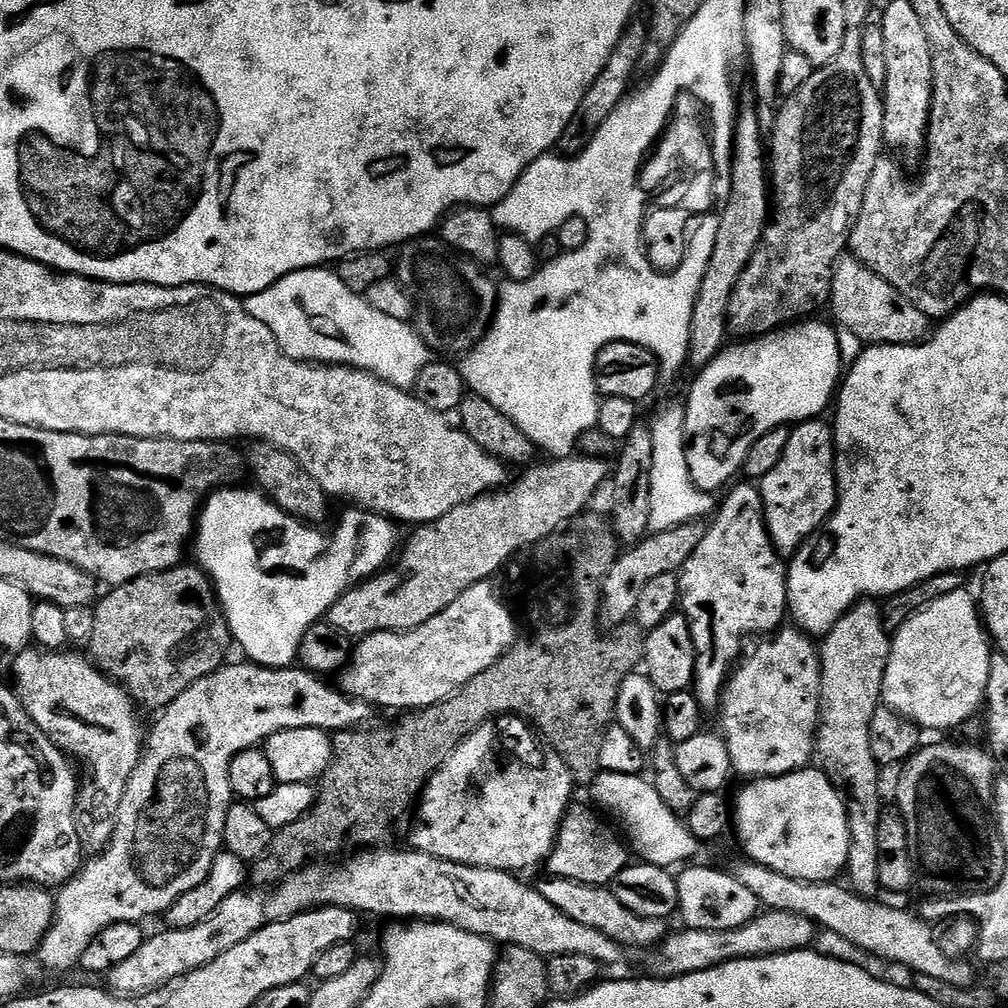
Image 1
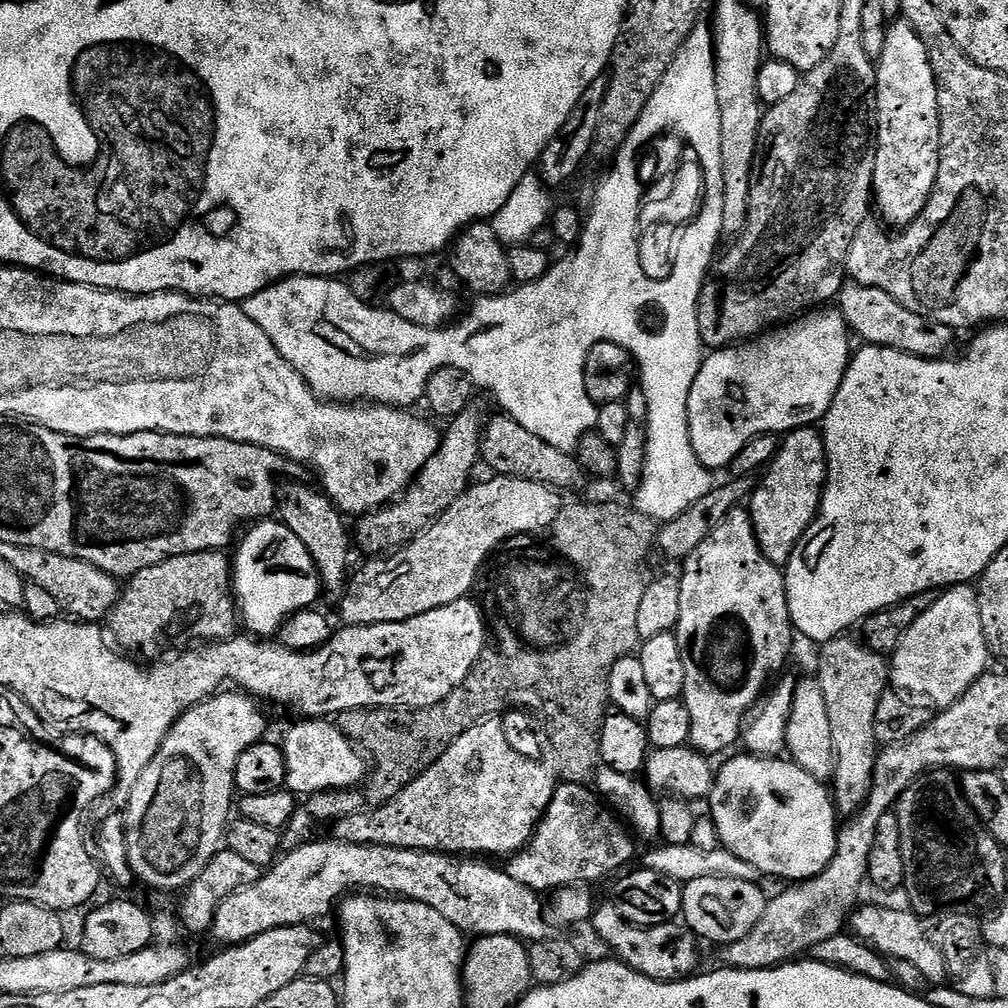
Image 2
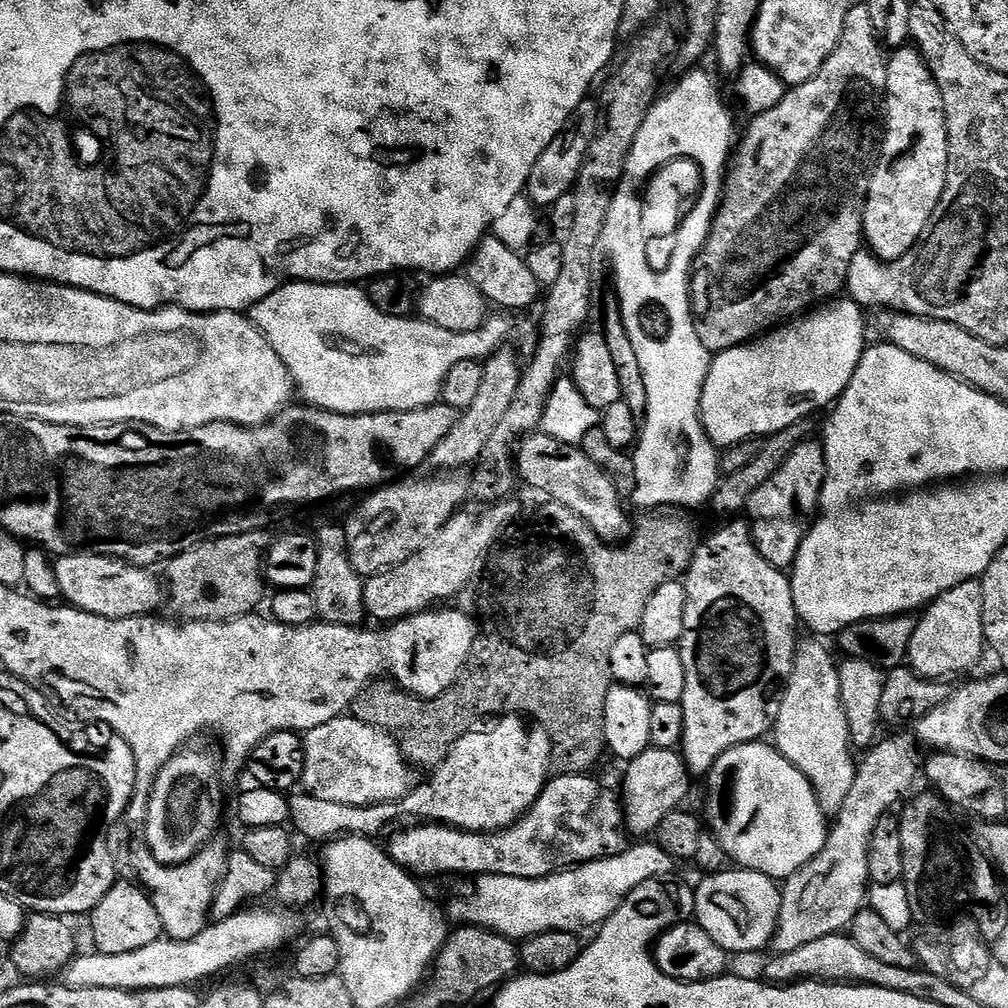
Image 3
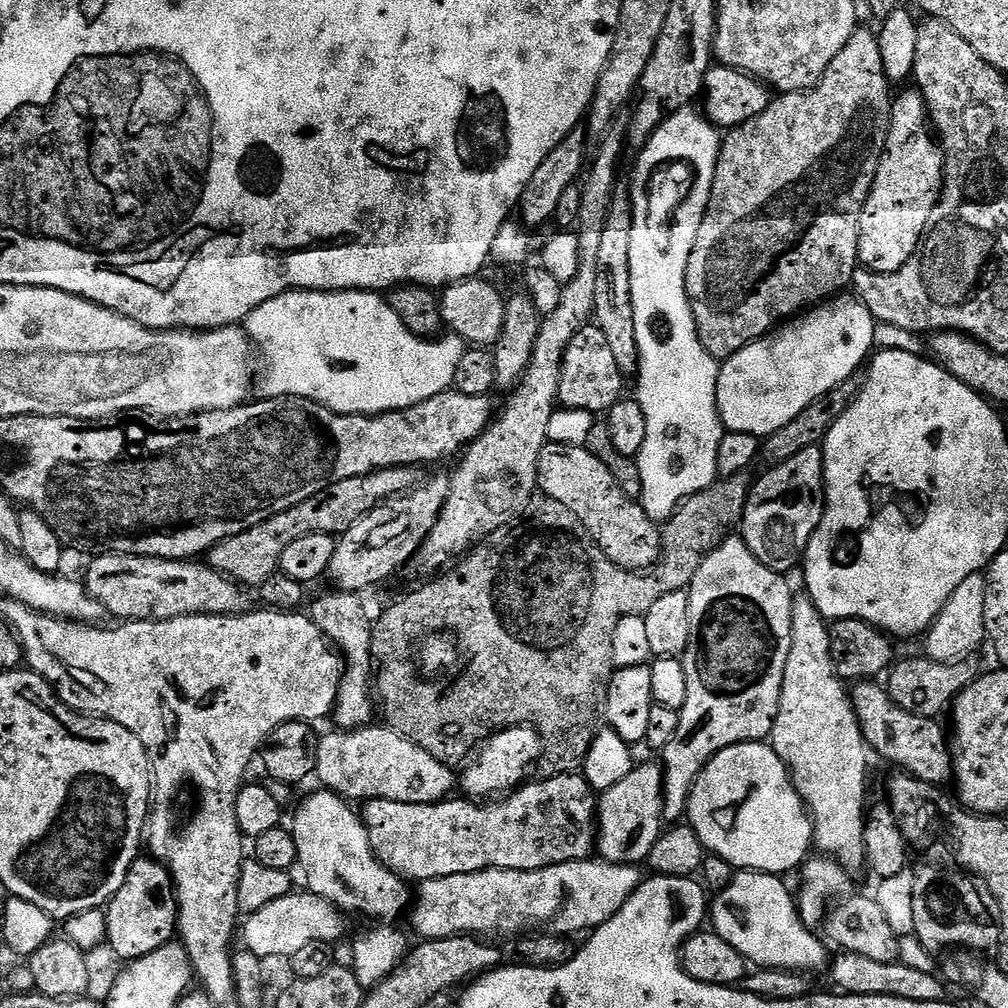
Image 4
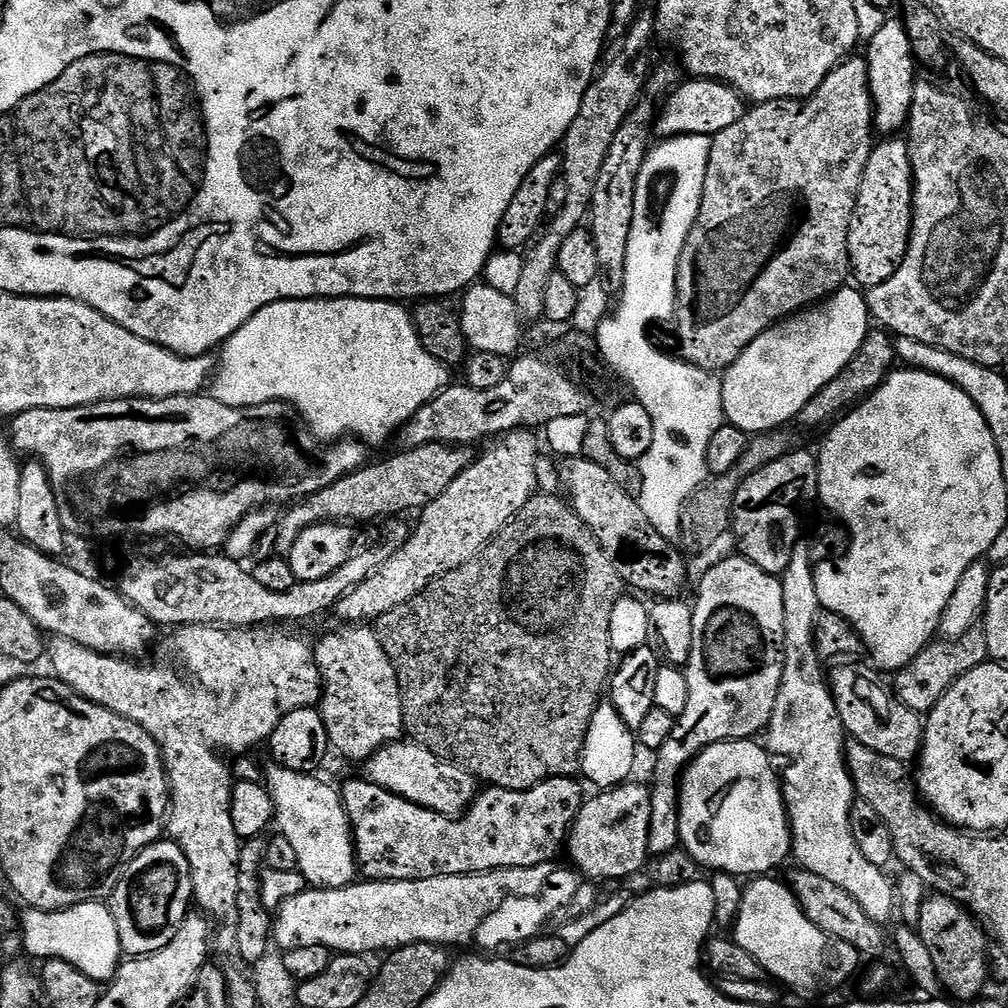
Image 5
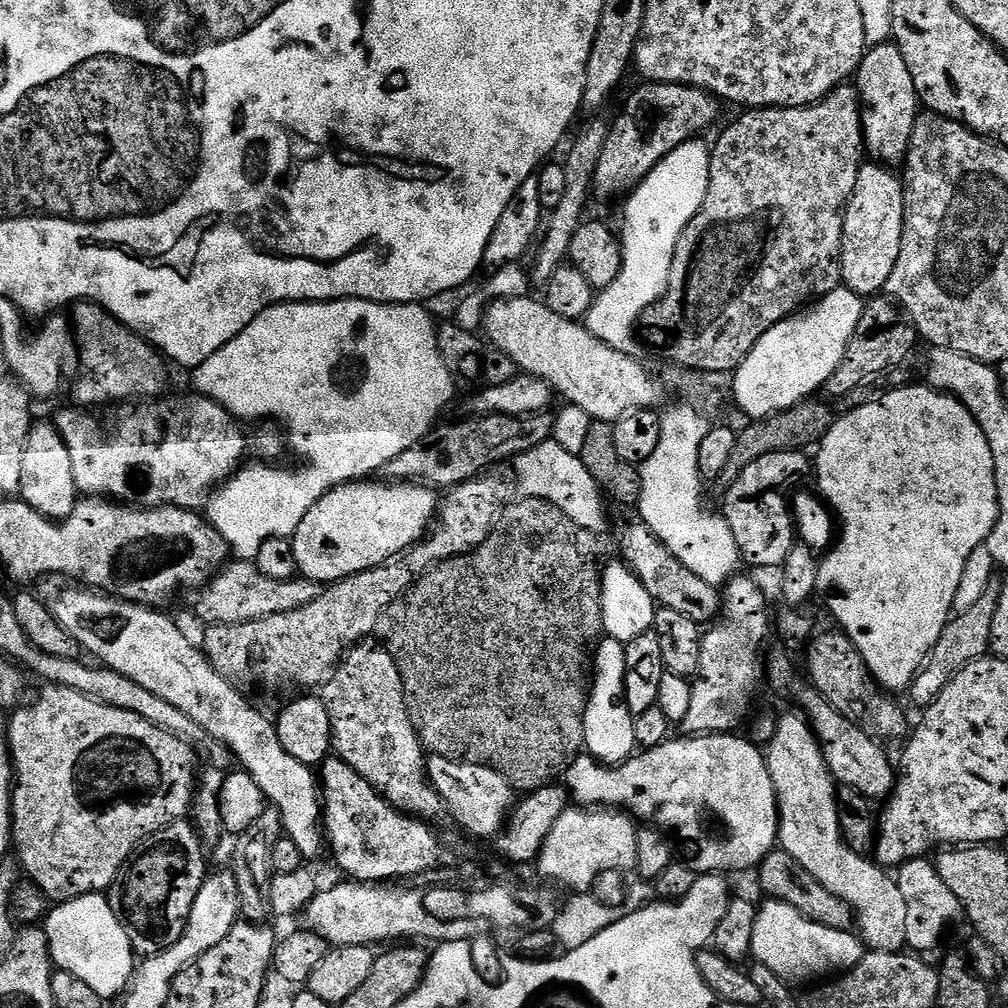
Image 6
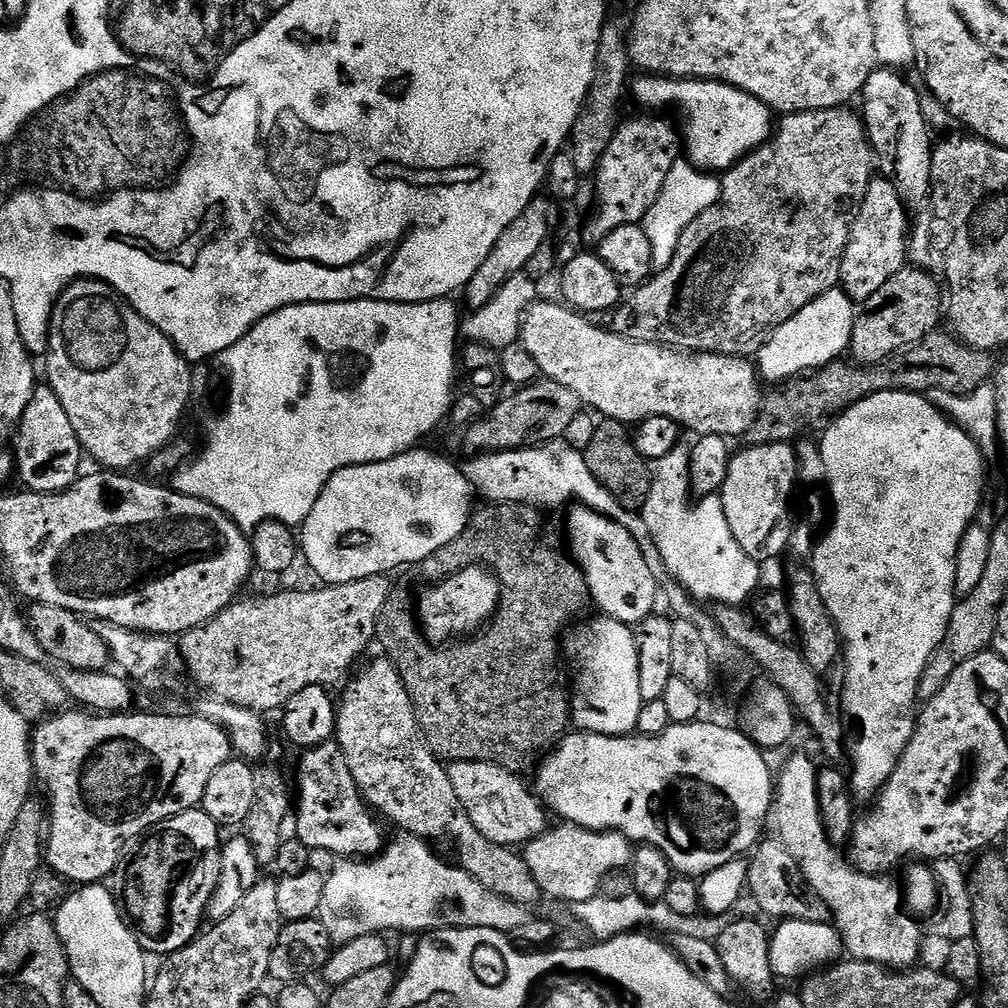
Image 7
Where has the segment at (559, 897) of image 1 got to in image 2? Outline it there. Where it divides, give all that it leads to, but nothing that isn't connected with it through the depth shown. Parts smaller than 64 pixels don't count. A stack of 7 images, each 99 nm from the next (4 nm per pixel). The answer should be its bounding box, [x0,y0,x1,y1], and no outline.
[590,903,702,982]

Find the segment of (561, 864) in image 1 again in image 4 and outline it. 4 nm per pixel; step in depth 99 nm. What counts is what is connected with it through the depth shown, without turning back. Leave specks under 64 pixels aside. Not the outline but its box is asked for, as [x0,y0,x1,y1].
[362,774,598,882]

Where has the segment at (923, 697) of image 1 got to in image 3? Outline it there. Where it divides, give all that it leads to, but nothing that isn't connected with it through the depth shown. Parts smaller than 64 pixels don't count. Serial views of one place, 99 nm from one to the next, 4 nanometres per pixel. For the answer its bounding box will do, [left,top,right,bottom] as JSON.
[907,580,986,682]

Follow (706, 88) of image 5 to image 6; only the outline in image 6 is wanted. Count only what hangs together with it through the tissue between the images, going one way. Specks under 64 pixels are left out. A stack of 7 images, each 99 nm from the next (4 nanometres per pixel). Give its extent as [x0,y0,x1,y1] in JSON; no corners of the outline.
[594,82,721,196]

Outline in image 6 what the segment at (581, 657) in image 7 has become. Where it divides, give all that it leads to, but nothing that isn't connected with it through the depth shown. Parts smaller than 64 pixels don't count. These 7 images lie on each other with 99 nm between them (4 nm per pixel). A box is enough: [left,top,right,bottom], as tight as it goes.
[584,639,638,766]

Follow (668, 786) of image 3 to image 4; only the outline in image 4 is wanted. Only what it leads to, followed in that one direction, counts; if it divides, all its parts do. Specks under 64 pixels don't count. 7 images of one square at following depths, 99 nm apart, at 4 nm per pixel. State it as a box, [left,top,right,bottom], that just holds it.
[598,763,664,866]

